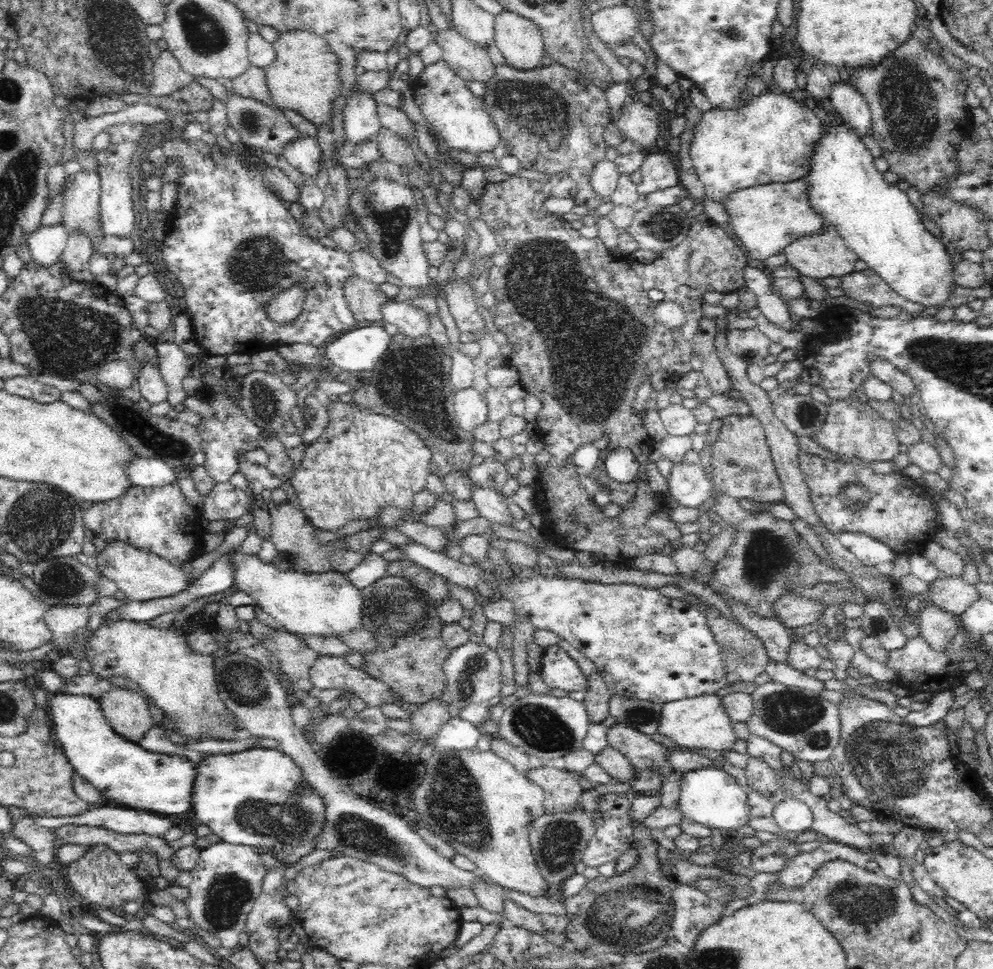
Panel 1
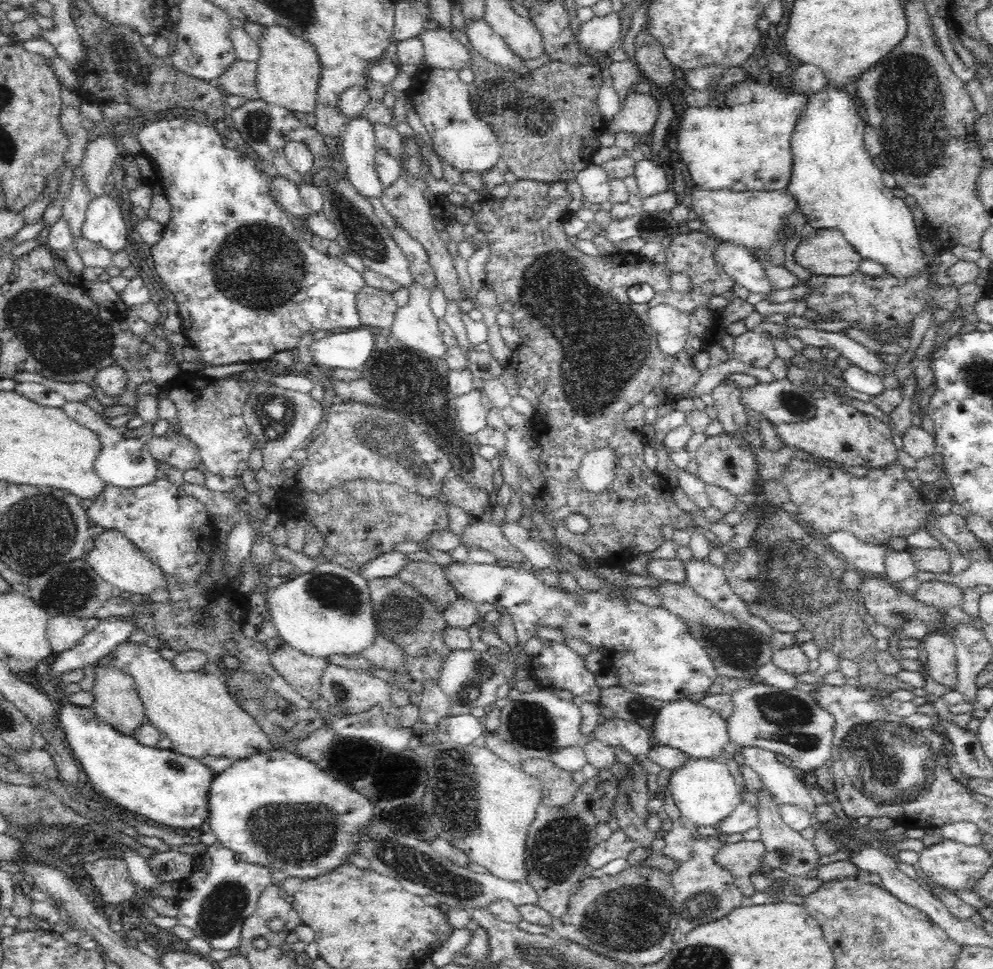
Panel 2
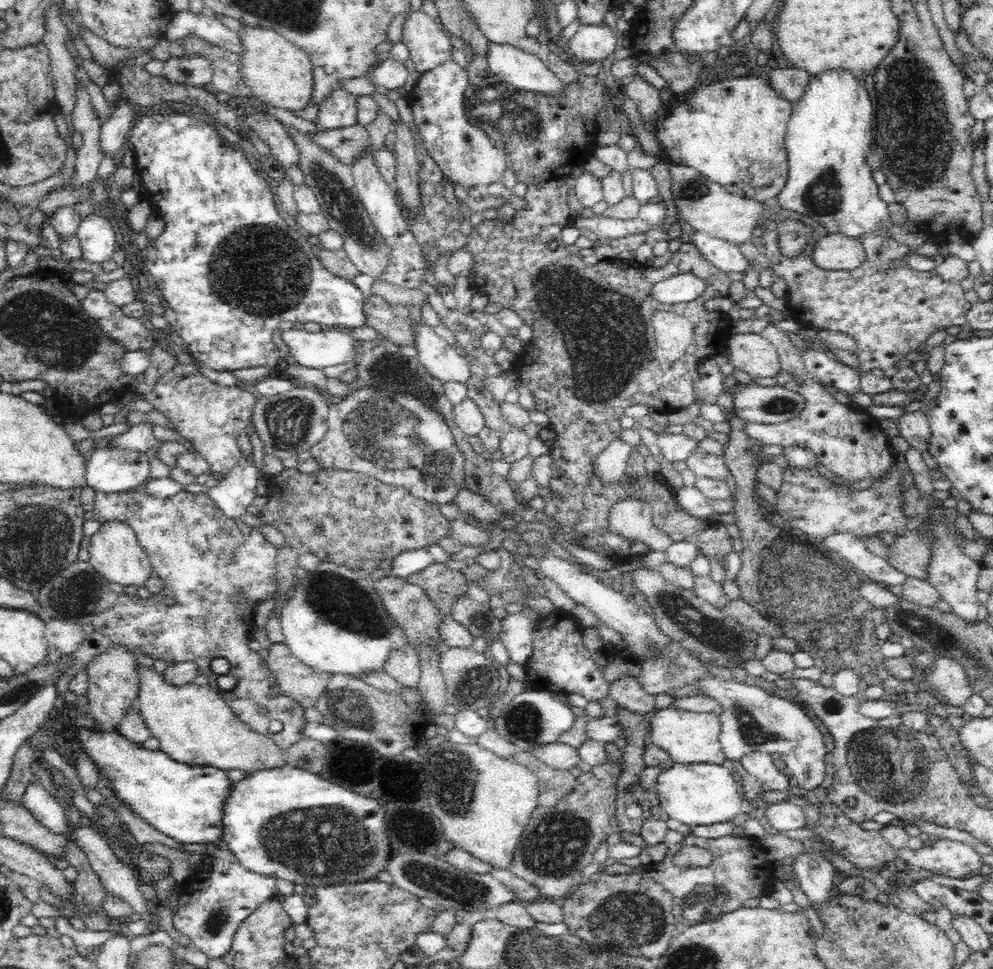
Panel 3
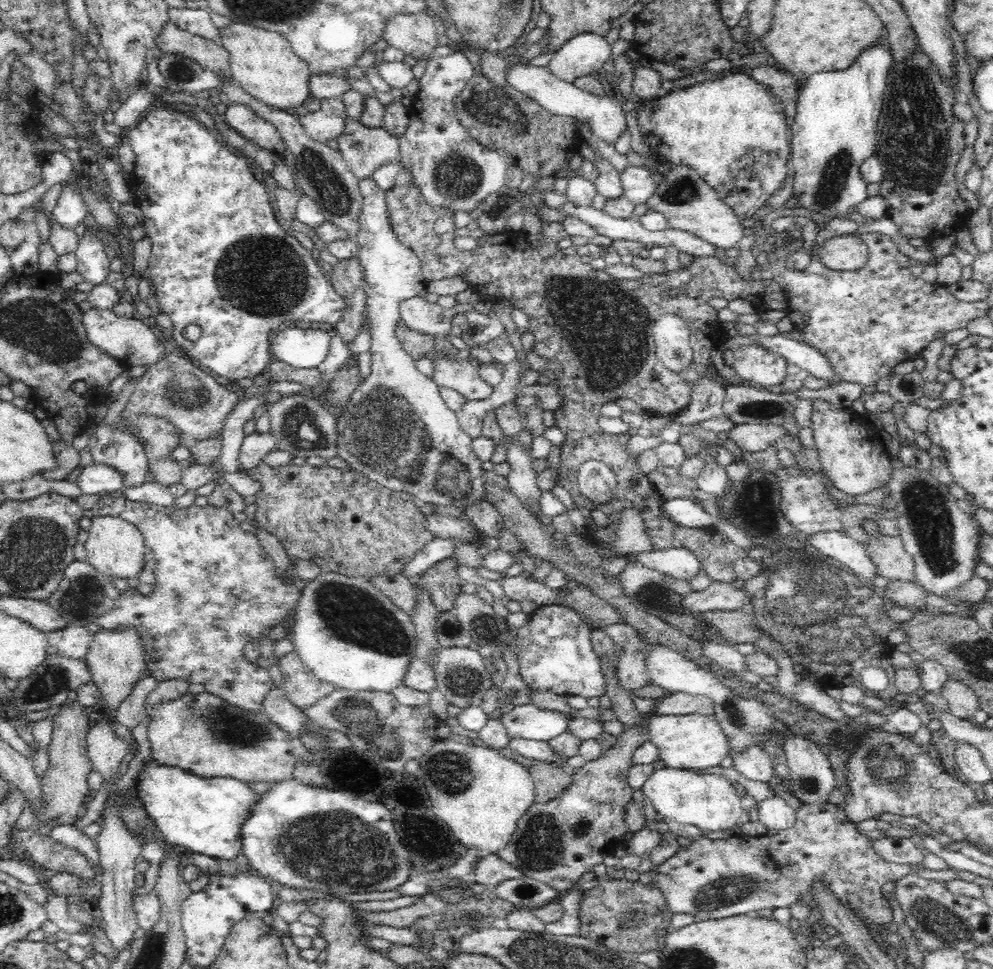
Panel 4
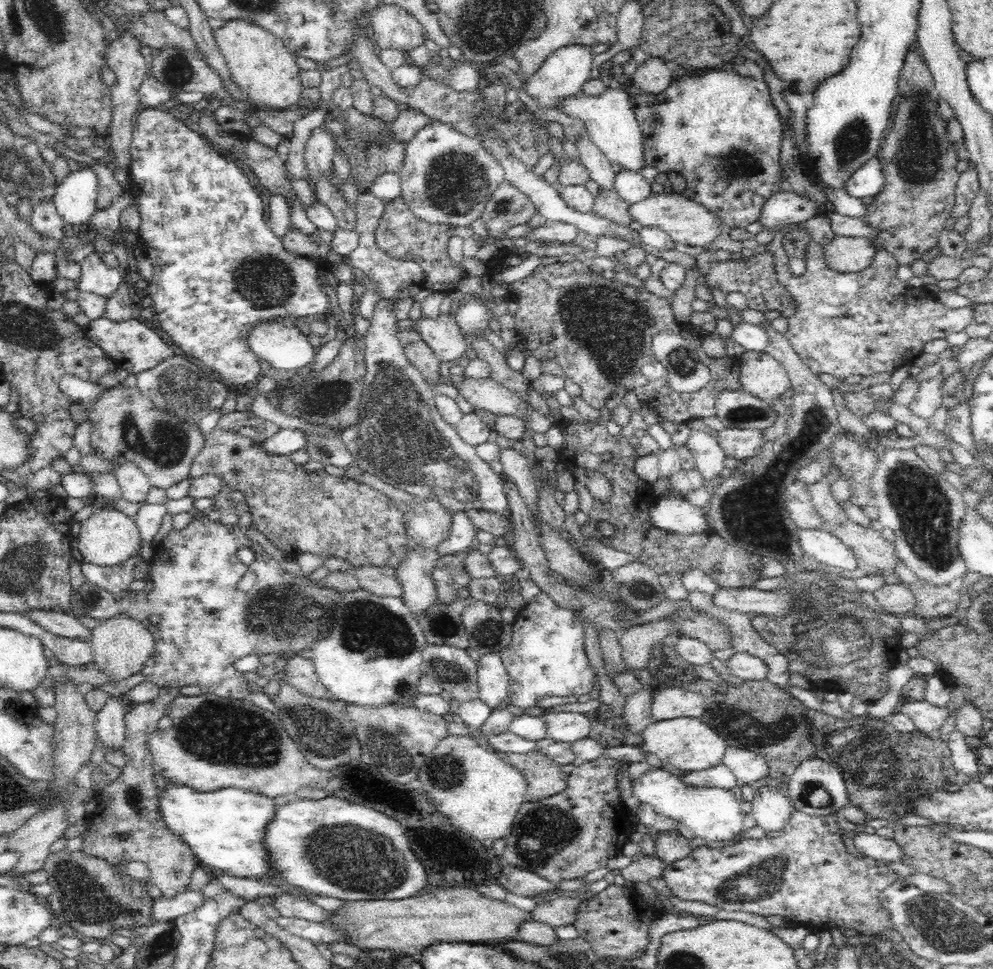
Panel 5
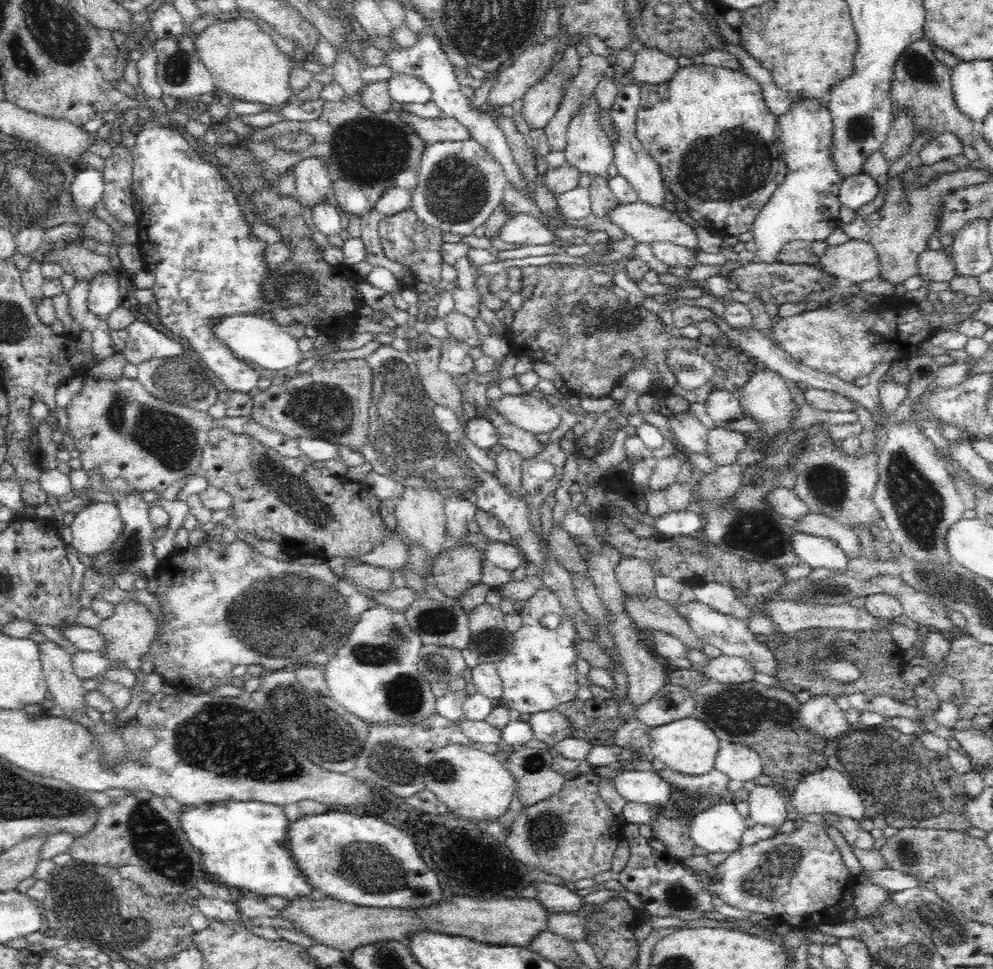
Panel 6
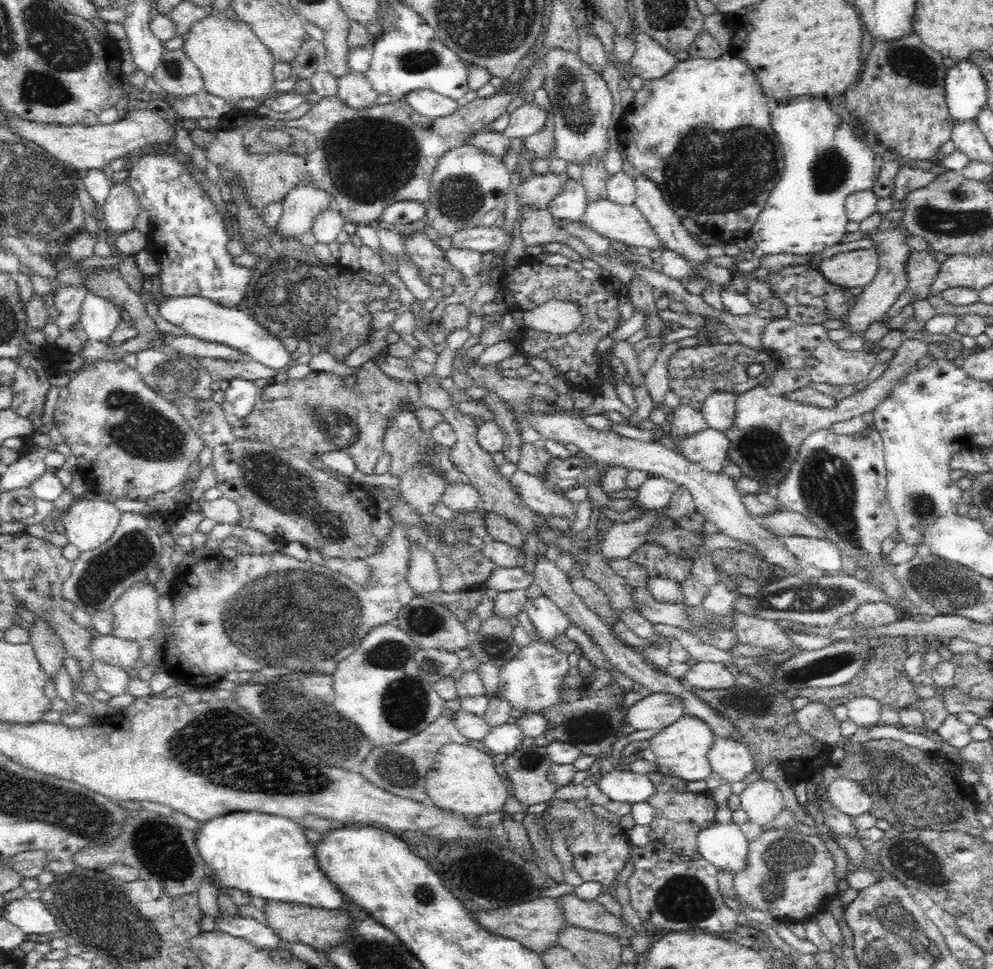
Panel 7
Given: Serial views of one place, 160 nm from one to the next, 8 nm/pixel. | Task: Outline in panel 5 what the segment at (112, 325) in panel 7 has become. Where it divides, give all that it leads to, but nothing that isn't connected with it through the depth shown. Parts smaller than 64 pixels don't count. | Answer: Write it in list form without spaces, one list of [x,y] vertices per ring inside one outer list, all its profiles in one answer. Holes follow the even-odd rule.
[[[96,252],[83,258],[79,265],[79,290],[110,298],[122,281],[123,273],[106,265]]]

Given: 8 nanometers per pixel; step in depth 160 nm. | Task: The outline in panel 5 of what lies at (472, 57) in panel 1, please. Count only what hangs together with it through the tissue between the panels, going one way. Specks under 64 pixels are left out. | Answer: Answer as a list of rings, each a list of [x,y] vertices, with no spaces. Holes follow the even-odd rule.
[[[380,6],[371,13],[369,20],[369,34],[378,49],[396,49],[404,53],[422,46],[427,39],[422,24],[398,6]]]

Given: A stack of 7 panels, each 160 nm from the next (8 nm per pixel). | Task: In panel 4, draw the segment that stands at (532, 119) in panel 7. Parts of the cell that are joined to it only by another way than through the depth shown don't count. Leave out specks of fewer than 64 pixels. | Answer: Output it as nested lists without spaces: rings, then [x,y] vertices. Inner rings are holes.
[[[586,32],[565,42],[546,69],[561,81],[573,83],[584,75],[602,75],[602,65],[611,55],[605,36]]]

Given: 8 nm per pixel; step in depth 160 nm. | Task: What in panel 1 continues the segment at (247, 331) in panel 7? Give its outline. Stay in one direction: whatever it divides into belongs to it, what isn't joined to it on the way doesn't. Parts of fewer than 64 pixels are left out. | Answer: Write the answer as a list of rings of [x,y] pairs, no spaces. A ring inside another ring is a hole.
[[[383,324],[358,325],[346,334],[341,334],[338,340],[334,339],[332,344],[328,344],[326,356],[334,366],[338,366],[339,371],[363,372],[366,370],[372,372],[381,357],[387,352],[390,340],[392,340],[392,335],[384,329]]]

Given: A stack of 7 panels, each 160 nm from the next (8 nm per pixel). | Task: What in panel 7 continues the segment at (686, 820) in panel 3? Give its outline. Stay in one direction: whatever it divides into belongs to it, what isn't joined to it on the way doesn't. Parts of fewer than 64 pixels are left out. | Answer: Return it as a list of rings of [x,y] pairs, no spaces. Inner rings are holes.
[[[613,769],[594,777],[594,784],[612,801],[636,804],[646,802],[656,787],[648,774]],[[716,820],[697,838],[697,857],[703,857],[718,870],[724,870],[731,876],[744,872],[750,842],[740,825],[733,821],[723,824]]]

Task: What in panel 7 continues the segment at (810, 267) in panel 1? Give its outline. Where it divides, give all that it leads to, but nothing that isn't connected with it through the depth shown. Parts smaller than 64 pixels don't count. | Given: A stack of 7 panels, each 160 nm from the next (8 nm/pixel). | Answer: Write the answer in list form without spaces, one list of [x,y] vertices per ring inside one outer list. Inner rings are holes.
[[[874,249],[840,252],[817,267],[834,284],[846,289],[868,286],[879,271],[878,255]]]

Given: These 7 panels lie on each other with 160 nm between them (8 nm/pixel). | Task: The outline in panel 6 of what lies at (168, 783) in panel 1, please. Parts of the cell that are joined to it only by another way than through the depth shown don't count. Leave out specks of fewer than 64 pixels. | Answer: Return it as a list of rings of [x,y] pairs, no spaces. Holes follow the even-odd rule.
[[[258,801],[204,803],[198,807],[182,806],[179,821],[190,845],[200,852],[203,872],[214,874],[218,882],[224,882],[229,887],[247,888],[250,893],[266,894],[266,897],[280,896],[284,900],[312,892],[308,877],[304,877],[304,873],[296,865],[292,849],[288,849],[289,821],[284,815],[283,807]]]

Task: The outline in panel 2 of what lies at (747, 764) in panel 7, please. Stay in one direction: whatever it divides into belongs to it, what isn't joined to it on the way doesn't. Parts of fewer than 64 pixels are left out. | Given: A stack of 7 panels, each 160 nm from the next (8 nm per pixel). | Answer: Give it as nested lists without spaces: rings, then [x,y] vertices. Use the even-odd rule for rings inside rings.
[[[746,747],[742,754],[745,763],[758,773],[763,785],[768,787],[768,791],[772,792],[780,805],[798,806],[814,818],[818,804],[798,771],[778,761],[776,753],[764,748]]]

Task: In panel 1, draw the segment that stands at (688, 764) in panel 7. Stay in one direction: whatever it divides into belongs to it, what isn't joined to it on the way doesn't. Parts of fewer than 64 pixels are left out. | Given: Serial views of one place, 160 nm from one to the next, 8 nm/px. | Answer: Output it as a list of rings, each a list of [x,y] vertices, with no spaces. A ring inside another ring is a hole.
[[[716,695],[695,696],[663,704],[660,714],[659,733],[672,739],[677,746],[685,748],[709,748],[731,751],[736,734],[732,731],[732,719],[722,707],[722,697]]]

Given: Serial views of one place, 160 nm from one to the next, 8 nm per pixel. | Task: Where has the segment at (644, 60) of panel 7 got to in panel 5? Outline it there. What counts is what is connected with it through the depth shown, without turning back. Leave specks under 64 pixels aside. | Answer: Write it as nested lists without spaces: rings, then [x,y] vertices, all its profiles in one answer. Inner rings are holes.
[[[652,57],[638,66],[633,84],[642,92],[659,93],[668,88],[673,80],[674,66],[661,57]]]

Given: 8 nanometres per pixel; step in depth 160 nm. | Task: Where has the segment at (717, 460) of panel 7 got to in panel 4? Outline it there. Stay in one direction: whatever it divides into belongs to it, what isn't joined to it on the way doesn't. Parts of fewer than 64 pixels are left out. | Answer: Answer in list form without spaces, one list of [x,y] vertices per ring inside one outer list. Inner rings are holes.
[[[738,424],[728,433],[743,452],[760,452],[779,442],[786,432],[782,424]]]

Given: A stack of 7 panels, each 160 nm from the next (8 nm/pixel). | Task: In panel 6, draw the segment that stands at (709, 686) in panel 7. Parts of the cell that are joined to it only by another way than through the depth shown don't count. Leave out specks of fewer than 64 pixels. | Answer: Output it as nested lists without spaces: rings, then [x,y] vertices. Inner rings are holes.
[[[720,655],[709,659],[701,672],[714,681],[734,684],[752,681],[755,671],[750,662],[742,657]]]

